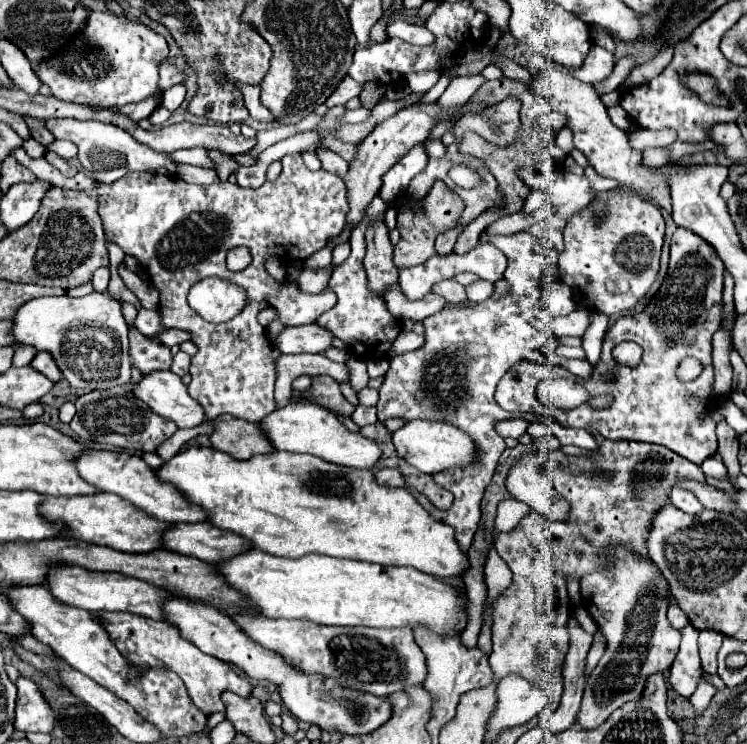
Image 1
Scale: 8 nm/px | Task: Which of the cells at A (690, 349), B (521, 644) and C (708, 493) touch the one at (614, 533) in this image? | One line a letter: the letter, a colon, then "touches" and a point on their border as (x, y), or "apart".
A: touches (646, 442)
B: touches (559, 571)
C: touches (691, 481)

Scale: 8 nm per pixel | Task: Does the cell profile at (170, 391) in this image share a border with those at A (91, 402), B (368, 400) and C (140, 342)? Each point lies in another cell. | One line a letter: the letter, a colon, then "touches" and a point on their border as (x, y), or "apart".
A: touches (153, 411)
B: apart
C: touches (155, 370)

